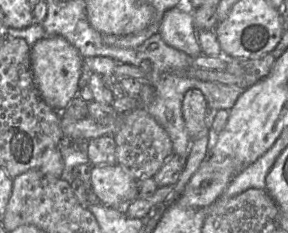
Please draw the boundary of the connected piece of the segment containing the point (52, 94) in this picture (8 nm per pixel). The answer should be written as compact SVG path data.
M46 36L31 47L30 61L33 79L40 96L55 111L63 111L78 94L83 57L64 37Z

